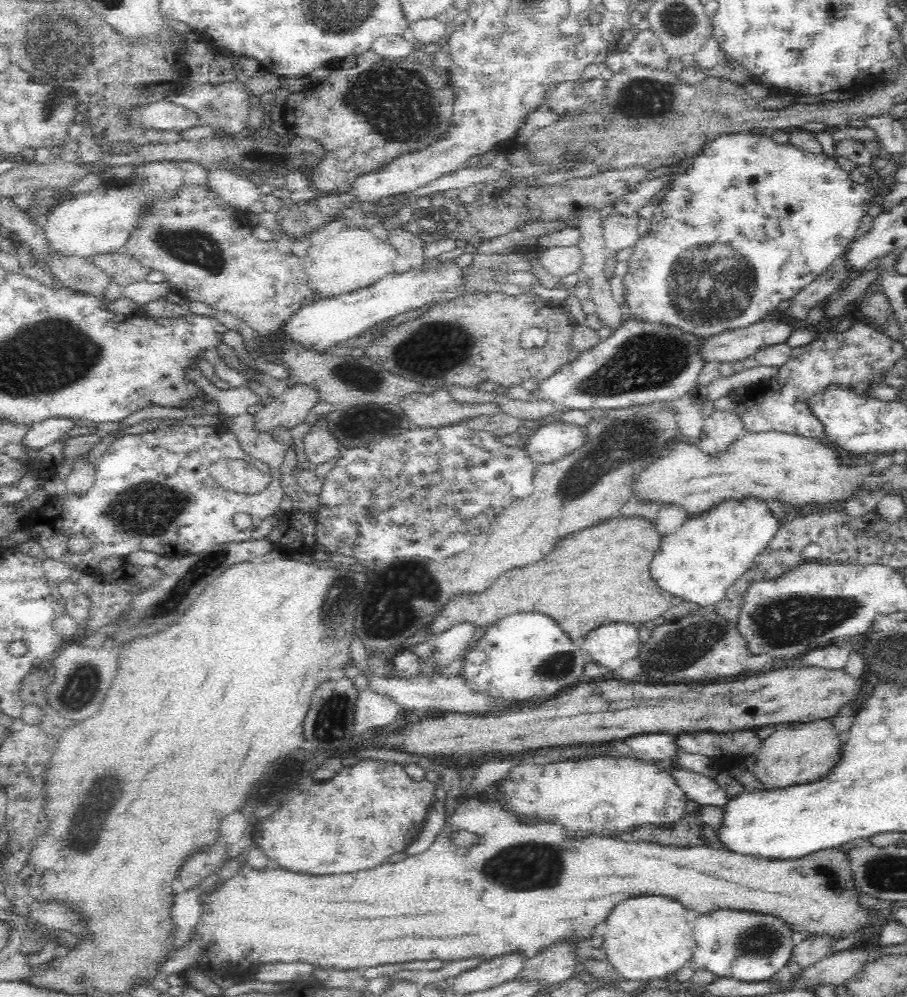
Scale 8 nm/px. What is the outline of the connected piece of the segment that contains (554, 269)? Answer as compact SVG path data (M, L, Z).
M511 246L510 254L522 254L530 261L538 260L538 264L544 267L554 277L564 277L578 272L582 262L580 250L577 246L568 247L544 247L538 246Z

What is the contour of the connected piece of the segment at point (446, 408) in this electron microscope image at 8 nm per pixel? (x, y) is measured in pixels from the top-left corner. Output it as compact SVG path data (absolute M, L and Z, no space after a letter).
M414 394L406 396L399 404L414 427L446 426L446 424L462 424L484 415L496 414L496 408L490 404L469 405L454 402L436 402L433 396Z

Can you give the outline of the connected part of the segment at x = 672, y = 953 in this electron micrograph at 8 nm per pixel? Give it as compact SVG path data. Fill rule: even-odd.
M642 895L618 901L606 916L607 933L602 937L603 949L614 973L628 980L649 980L677 971L691 961L694 948L692 923L686 919L686 907L668 896Z

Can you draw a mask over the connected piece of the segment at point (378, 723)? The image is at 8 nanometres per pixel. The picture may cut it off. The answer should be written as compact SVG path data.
M366 687L366 690L359 692L353 729L356 732L364 732L389 726L403 711L403 708L389 695Z

